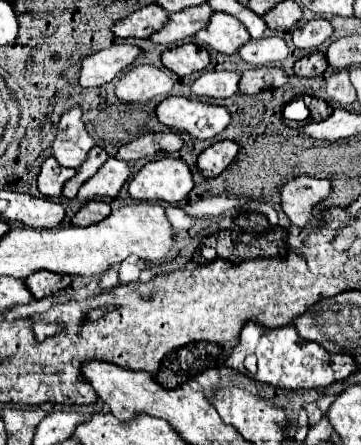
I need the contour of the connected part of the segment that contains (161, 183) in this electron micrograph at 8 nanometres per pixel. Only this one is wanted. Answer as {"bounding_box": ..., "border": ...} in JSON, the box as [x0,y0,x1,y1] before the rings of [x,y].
{"bounding_box":[130,159,194,203],"border":[[[182,159],[148,161],[130,181],[130,197],[138,201],[178,203],[188,197],[194,181],[188,165]]]}

